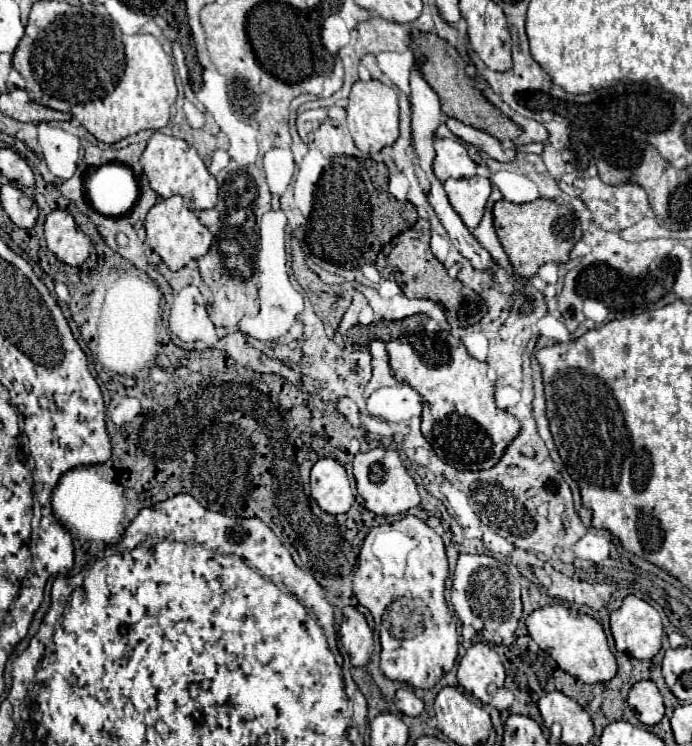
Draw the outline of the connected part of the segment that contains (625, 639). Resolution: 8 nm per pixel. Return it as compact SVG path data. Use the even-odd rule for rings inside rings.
M629 595L623 605L611 613L611 633L619 653L635 659L651 659L663 643L663 623L655 607Z

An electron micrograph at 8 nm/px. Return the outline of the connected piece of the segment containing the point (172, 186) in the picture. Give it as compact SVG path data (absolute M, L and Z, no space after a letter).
M155 131L151 139L147 141L147 147L141 155L141 167L143 173L149 179L151 189L159 197L171 197L171 195L181 195L185 207L201 211L201 209L213 209L217 201L217 181L209 173L207 165L203 159L197 155L197 149L185 143L183 139L165 135L161 131Z

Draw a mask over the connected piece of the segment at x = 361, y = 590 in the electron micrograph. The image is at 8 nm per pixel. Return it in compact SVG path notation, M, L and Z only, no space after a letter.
M407 515L395 525L375 527L367 533L353 577L353 593L375 617L375 623L377 609L383 609L379 621L381 671L387 679L409 683L415 689L431 689L447 673L445 665L455 665L459 635L445 603L447 577L443 539L419 517Z

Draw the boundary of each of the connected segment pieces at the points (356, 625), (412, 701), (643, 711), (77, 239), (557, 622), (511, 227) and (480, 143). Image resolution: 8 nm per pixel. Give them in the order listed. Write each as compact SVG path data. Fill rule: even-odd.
M355 607L343 609L343 621L339 625L339 639L343 649L349 653L353 667L365 667L373 653L373 633L367 619Z
M399 689L395 693L393 703L403 715L409 715L409 717L419 717L423 711L423 701L409 689Z
M639 681L629 691L629 705L637 711L637 717L643 725L655 725L665 715L663 697L653 681Z
M51 211L45 219L47 247L67 265L81 265L91 253L89 237L77 227L67 211Z
M549 605L533 611L525 623L535 643L547 651L569 675L585 683L607 683L617 675L615 655L609 651L603 627L593 617L581 615L579 611L563 605Z
M535 199L523 205L497 201L493 205L493 225L513 271L521 277L533 277L543 263L569 261L571 247L581 239L581 225L573 209L549 199Z
M447 119L447 127L449 127L459 139L463 139L465 143L469 143L469 145L477 147L479 151L487 153L491 159L499 159L499 161L503 161L503 163L509 163L509 161L515 159L515 153L517 153L515 149L505 149L499 139L495 139L495 137L491 137L491 135L479 131L479 129L473 129L473 127L457 121L457 119Z

